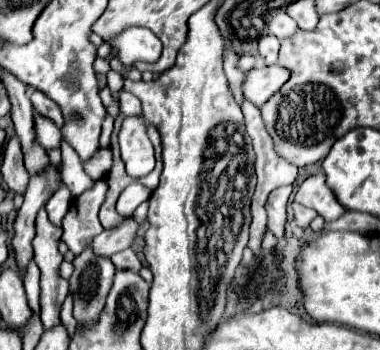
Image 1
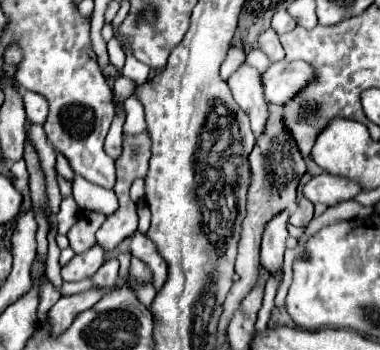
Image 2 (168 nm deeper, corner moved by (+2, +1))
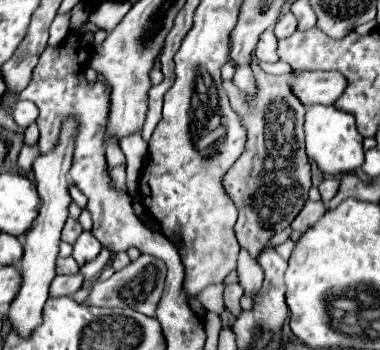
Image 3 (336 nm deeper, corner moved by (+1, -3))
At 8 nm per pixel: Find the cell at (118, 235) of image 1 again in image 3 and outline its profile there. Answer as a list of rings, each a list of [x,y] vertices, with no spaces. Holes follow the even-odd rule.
[[[69,274],[69,276],[55,276],[51,282],[51,296],[71,296],[75,290],[83,286],[83,274]]]

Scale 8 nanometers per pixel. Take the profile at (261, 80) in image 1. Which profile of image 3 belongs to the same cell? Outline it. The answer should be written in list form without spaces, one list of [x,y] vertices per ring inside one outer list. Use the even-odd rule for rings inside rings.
[[[293,72],[291,92],[303,102],[303,106],[323,104],[331,106],[347,86],[347,80],[339,72]]]

